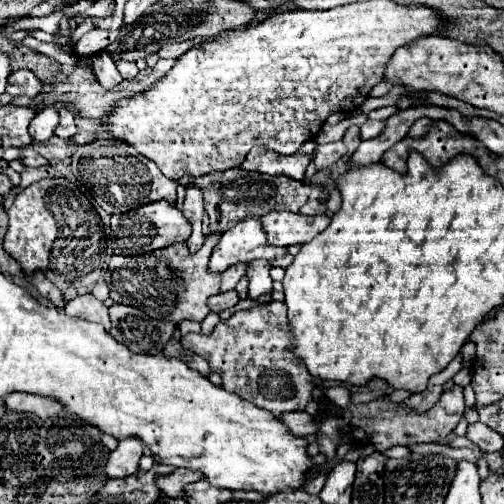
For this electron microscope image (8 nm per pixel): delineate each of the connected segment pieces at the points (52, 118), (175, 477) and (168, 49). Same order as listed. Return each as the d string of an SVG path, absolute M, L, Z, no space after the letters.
M54 106L44 108L30 122L30 136L36 142L46 142L54 136L56 126L58 126L58 110Z
M176 468L174 472L170 472L166 476L158 476L156 478L156 486L168 498L184 498L184 486L192 484L196 480L200 480L198 472L186 470L186 468Z
M180 42L180 44L164 44L158 52L160 58L180 58L190 46L194 46L194 42Z

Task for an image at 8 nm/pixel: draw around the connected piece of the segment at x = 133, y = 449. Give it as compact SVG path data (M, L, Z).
M126 438L118 442L118 448L110 452L108 462L104 466L104 474L108 478L126 478L138 470L138 462L142 458L142 442L138 438Z

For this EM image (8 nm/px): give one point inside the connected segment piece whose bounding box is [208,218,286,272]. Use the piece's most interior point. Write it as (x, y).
(246, 241)

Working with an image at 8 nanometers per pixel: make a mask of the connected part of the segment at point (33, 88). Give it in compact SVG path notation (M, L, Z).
M16 70L8 76L6 94L12 98L20 94L34 98L36 94L40 94L40 90L42 90L42 82L30 70Z

